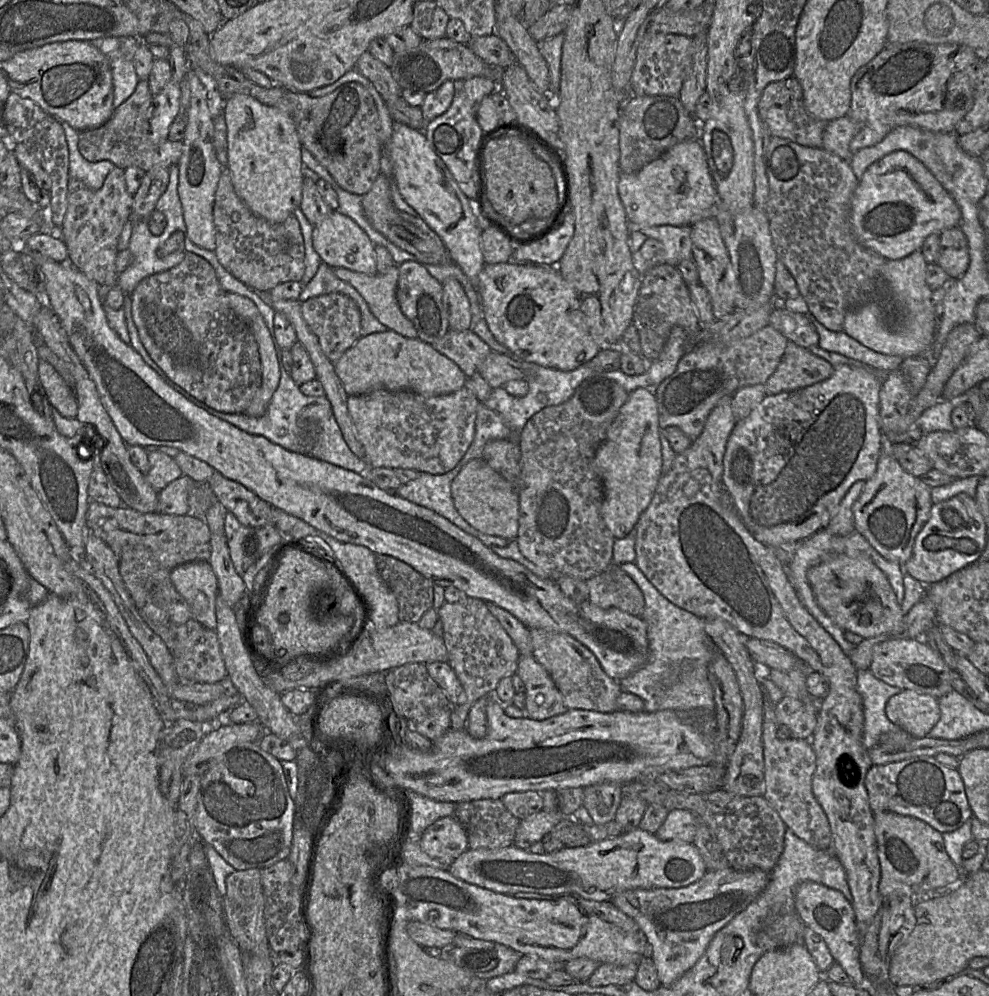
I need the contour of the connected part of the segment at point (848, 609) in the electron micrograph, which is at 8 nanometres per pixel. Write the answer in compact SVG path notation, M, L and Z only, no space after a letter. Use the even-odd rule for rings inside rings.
M833 556L811 567L807 579L819 607L844 631L858 634L863 640L879 635L907 637L904 634L905 614L895 592L883 571L869 558Z

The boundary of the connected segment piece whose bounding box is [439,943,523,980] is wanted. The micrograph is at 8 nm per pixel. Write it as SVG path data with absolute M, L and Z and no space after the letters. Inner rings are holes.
M495 943L489 950L475 948L445 947L439 957L453 962L474 977L488 980L514 971L523 955L503 944Z

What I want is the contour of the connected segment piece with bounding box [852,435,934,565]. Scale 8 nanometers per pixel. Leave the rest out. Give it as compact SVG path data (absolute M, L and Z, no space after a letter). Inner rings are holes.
M886 435L882 437L882 447L874 475L866 482L859 499L853 505L854 529L885 559L904 565L912 554L914 540L928 521L932 505L931 487L920 477L907 473L896 457L891 455L891 441Z

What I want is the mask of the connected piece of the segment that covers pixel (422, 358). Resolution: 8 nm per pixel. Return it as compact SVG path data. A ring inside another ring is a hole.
M392 330L360 337L334 363L336 375L348 396L372 390L406 390L424 396L454 393L463 387L467 376L452 360L419 338L407 338Z

